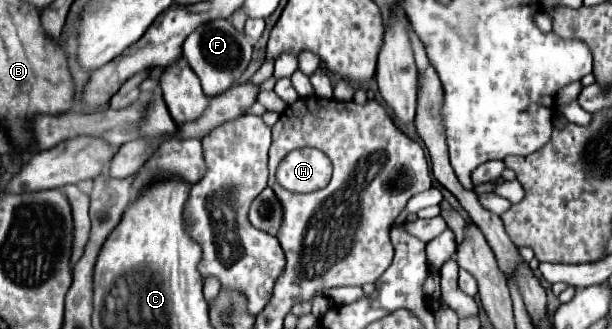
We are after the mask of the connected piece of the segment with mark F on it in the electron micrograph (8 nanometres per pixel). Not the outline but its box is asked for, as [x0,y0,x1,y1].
[183,20,251,96]

